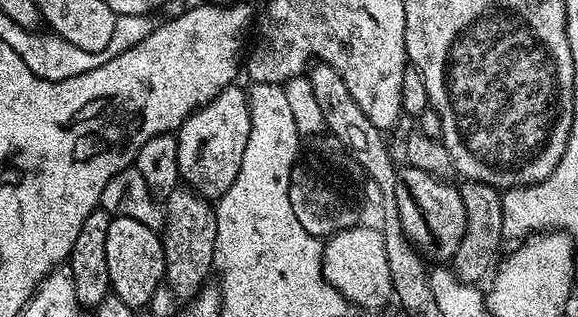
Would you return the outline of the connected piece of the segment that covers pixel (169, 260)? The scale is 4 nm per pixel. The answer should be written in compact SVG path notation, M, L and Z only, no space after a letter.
M181 184L170 196L163 199L164 228L162 241L164 243L164 282L172 290L177 300L187 300L195 296L209 281L208 273L213 273L216 260L216 208L209 199L204 198L194 190Z

